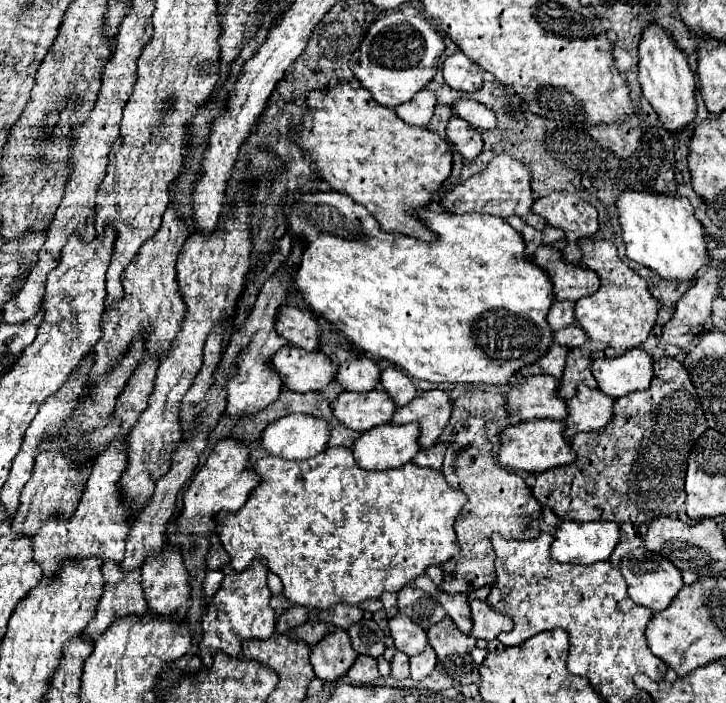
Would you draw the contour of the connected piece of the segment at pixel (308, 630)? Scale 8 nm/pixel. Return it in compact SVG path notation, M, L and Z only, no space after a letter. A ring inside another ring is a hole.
M303 623L303 625L295 627L295 629L291 629L291 633L295 633L301 639L305 639L313 647L327 633L327 625L325 623Z

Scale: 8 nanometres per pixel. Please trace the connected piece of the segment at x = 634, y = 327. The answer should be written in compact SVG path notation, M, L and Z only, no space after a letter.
M585 237L581 239L581 249L583 249L581 263L585 263L589 269L593 269L601 277L601 287L597 293L577 301L575 319L583 327L589 339L607 343L603 357L619 357L625 351L639 347L649 337L651 329L657 323L659 301L651 297L645 279L639 277L633 269L629 269L619 259L617 247L611 241Z

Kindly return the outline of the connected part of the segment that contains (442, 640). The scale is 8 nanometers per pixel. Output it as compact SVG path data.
M445 617L441 623L433 625L429 631L429 643L437 653L437 669L455 679L461 685L479 683L477 665L471 659L471 649L475 639L457 629L451 617Z

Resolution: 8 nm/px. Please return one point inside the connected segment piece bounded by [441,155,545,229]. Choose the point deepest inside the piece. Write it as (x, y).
(504, 189)

